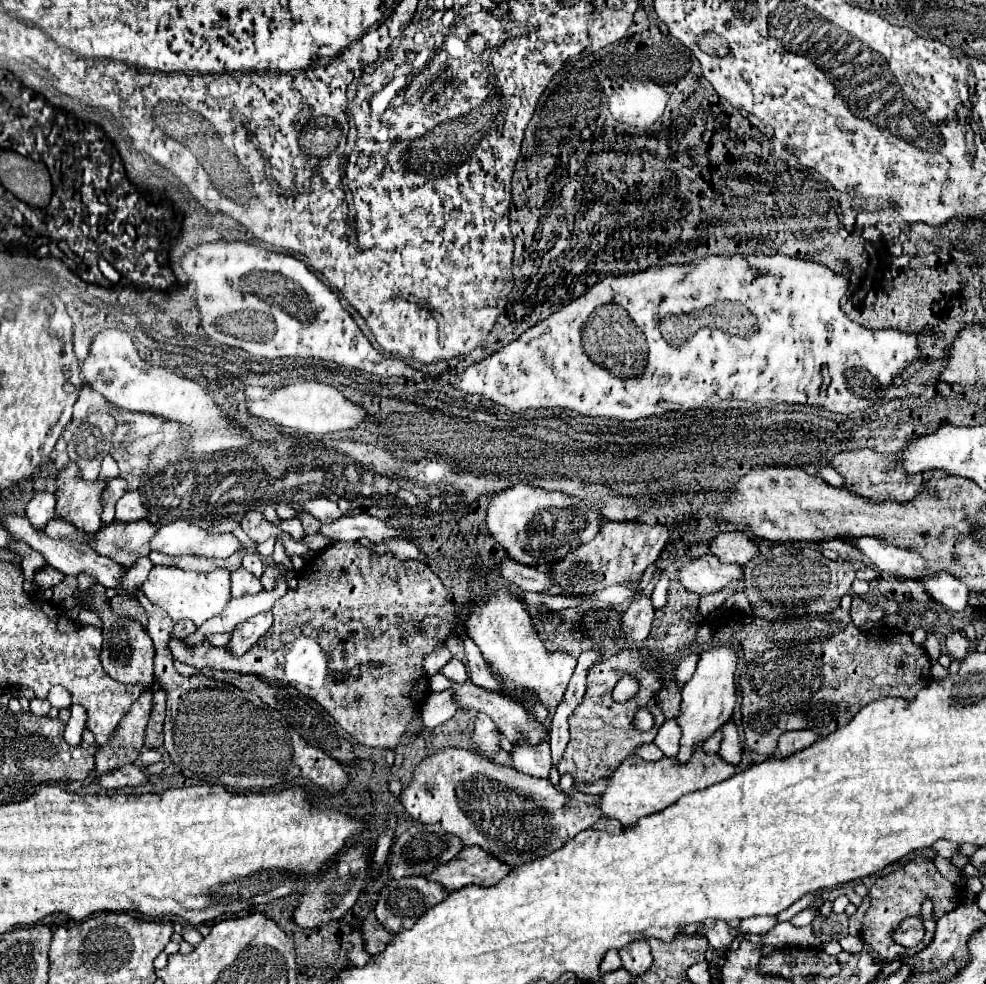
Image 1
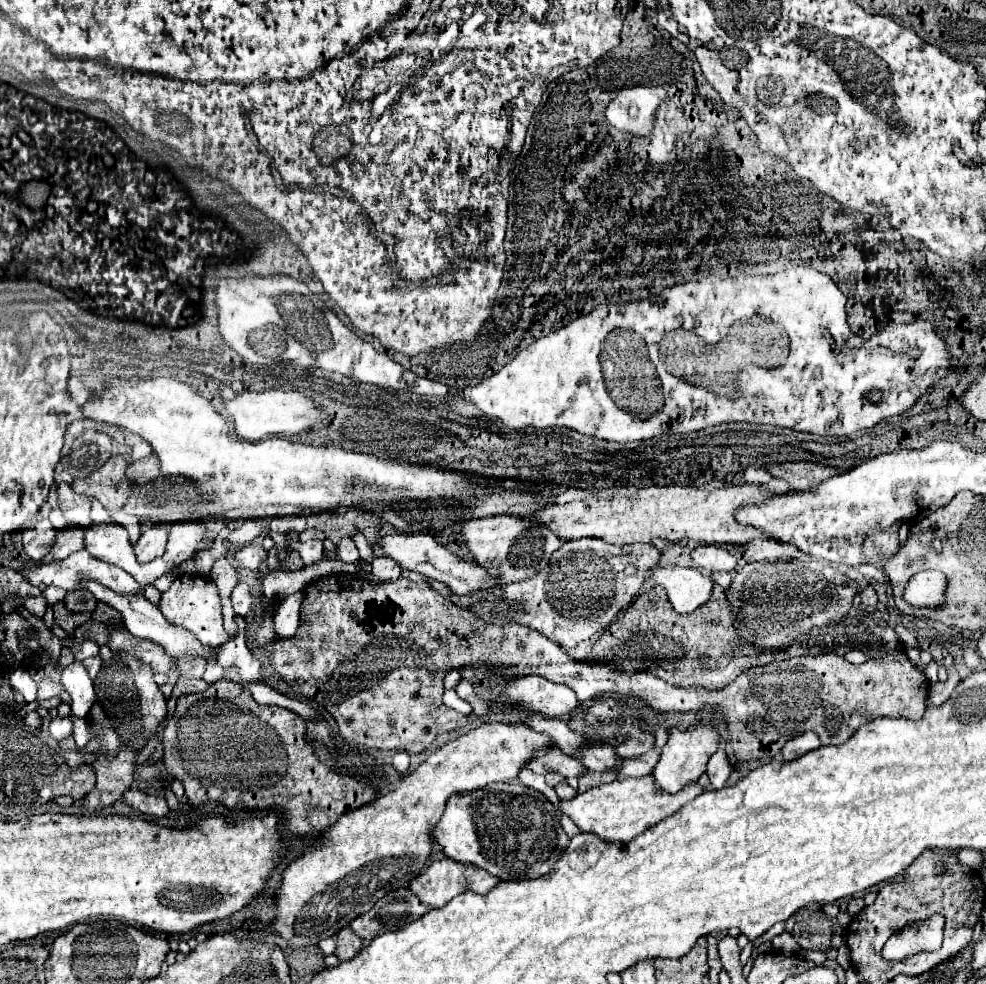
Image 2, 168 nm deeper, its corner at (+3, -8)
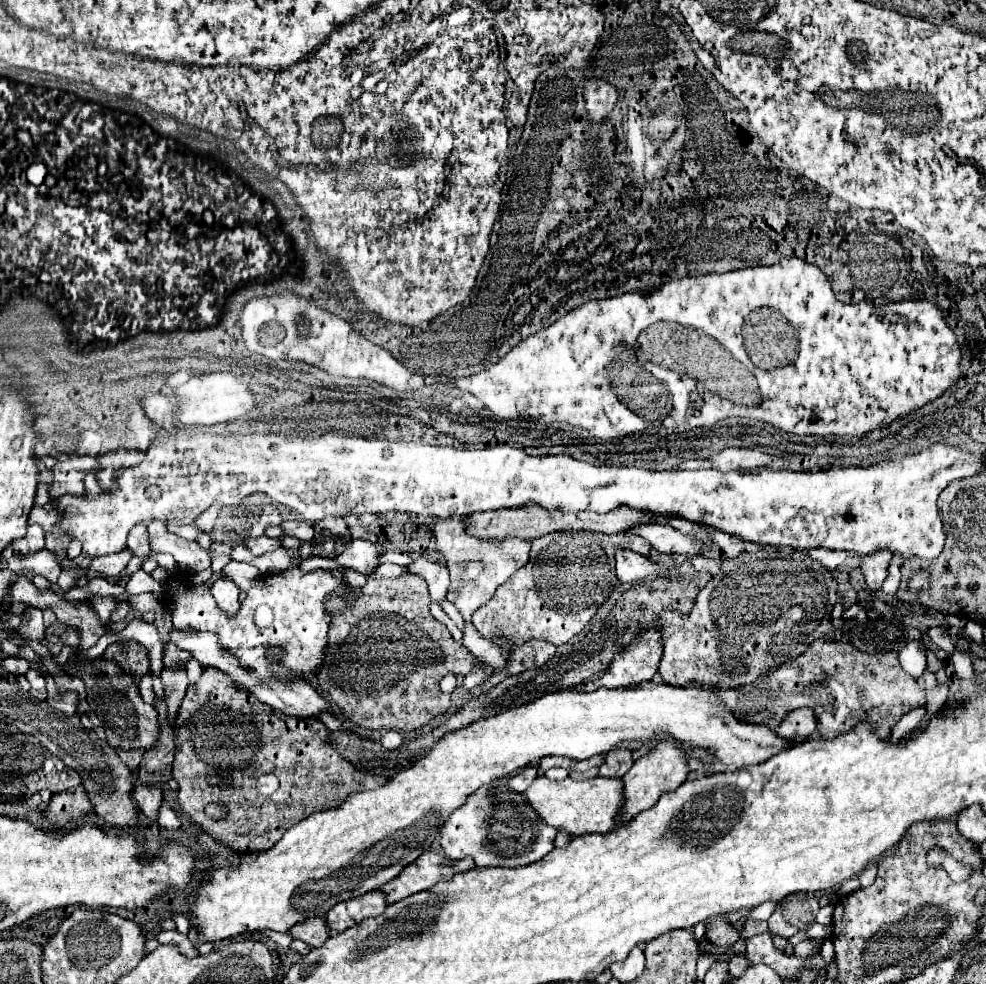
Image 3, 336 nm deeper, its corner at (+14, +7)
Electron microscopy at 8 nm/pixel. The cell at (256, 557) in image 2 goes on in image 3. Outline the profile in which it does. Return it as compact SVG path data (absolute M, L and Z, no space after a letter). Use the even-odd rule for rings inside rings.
M261 535L261 537L247 537L243 543L245 543L245 547L249 547L249 551L253 555L263 555L267 551L273 551L273 549L281 547L279 539L269 539L265 535Z

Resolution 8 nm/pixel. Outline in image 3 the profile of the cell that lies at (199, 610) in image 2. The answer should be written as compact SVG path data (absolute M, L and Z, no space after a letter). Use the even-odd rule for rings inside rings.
M299 567L287 569L283 573L277 575L261 575L261 579L251 587L249 595L245 597L245 601L241 603L241 609L237 615L227 615L225 611L221 611L217 607L215 597L211 595L209 587L205 583L195 585L191 579L187 579L185 575L175 573L175 581L167 581L167 607L171 611L171 619L173 625L177 629L201 629L201 631L213 631L219 635L221 645L225 645L227 649L231 649L239 661L245 667L253 667L255 673L261 677L297 677L297 675L307 675L317 671L317 667L321 665L323 653L325 653L325 645L329 641L327 637L327 629L329 629L329 615L325 613L323 607L323 599L327 593L339 593L339 595L349 595L349 589L345 587L345 583L341 579L335 579L331 573L327 571L311 571L311 573L301 573Z

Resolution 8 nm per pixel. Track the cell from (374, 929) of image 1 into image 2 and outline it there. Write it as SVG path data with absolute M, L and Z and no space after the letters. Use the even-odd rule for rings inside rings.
M348 926L338 932L338 936L336 936L336 952L334 954L340 960L354 958L360 952L360 948L362 948L362 940Z

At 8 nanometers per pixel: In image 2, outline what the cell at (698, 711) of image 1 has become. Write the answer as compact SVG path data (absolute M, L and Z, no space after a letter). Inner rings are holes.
M698 724L698 726L688 728L688 730L676 730L674 728L670 732L666 746L662 748L658 764L652 770L656 786L662 788L664 792L670 792L670 794L680 792L686 784L696 782L706 772L706 764L716 750L718 750L718 732L712 726Z

